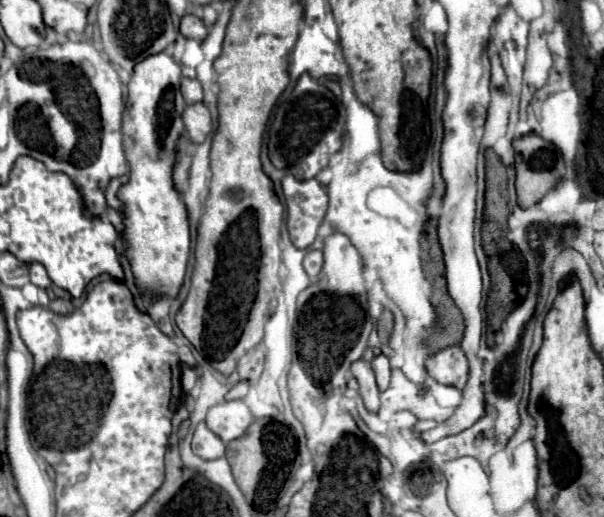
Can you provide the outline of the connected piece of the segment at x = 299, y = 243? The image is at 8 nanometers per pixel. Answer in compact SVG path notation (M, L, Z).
M286 174L282 180L282 190L288 208L288 232L296 248L306 250L318 232L320 222L324 220L328 196L324 186L318 180L296 180L292 174Z

